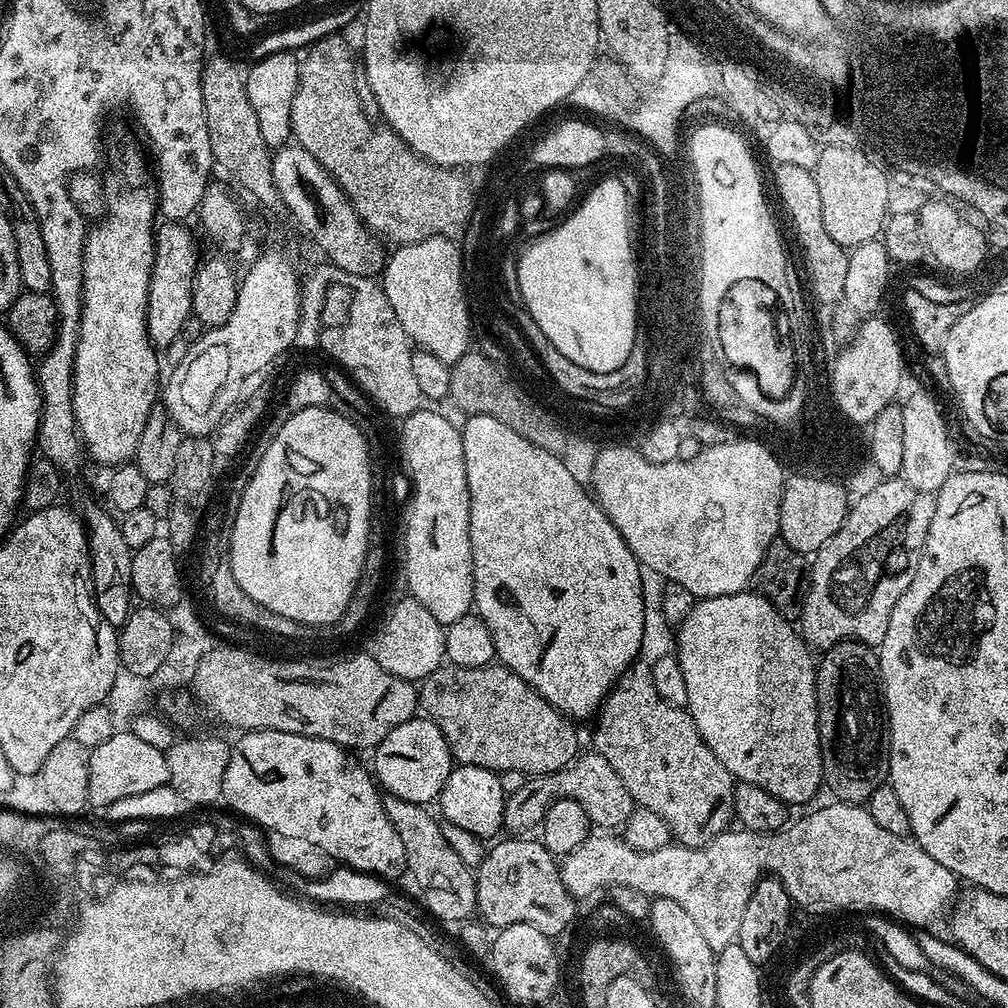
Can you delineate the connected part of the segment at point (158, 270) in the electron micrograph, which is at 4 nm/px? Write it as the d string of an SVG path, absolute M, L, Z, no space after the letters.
M164 222L156 232L156 253L148 291L146 326L152 347L164 350L180 338L188 316L192 315L192 279L196 276L196 240L180 222Z

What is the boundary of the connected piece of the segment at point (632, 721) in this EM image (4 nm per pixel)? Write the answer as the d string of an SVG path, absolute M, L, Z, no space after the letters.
M637 662L617 680L611 692L604 698L599 712L594 717L596 729L592 732L591 747L618 773L618 778L630 790L633 801L646 810L654 810L672 831L673 841L685 844L688 848L703 848L719 832L729 827L728 819L733 819L734 790L736 784L732 775L714 758L714 750L702 742L698 726L684 708L670 706L654 690L654 678L647 663Z

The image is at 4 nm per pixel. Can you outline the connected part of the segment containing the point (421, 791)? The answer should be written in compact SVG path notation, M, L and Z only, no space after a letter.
M413 718L402 722L402 726L394 726L386 738L374 750L376 756L370 763L374 779L387 795L406 798L406 802L425 806L439 801L442 786L446 786L446 778L454 767L452 751L446 746L446 738L442 738L442 730L433 720Z

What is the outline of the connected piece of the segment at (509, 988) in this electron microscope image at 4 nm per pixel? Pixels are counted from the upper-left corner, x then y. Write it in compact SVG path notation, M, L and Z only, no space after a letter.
M506 925L495 933L490 953L492 972L510 999L520 1004L543 1005L549 997L552 984L562 973L556 948L552 944L555 944L553 937L542 934L532 925Z

